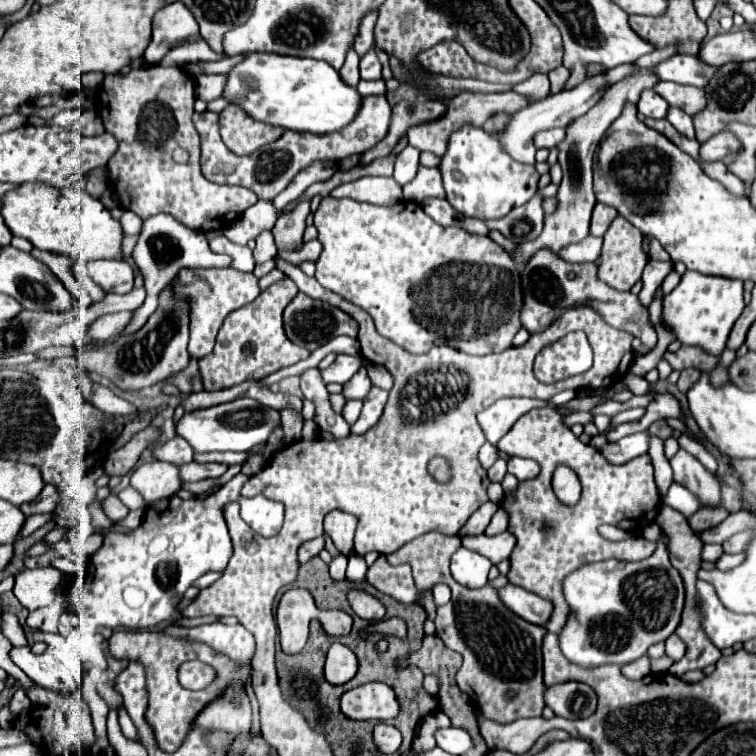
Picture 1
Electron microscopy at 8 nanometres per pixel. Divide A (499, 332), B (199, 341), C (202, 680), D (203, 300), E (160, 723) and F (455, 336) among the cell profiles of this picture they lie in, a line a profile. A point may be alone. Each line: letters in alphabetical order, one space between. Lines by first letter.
A F
B D
C
E

